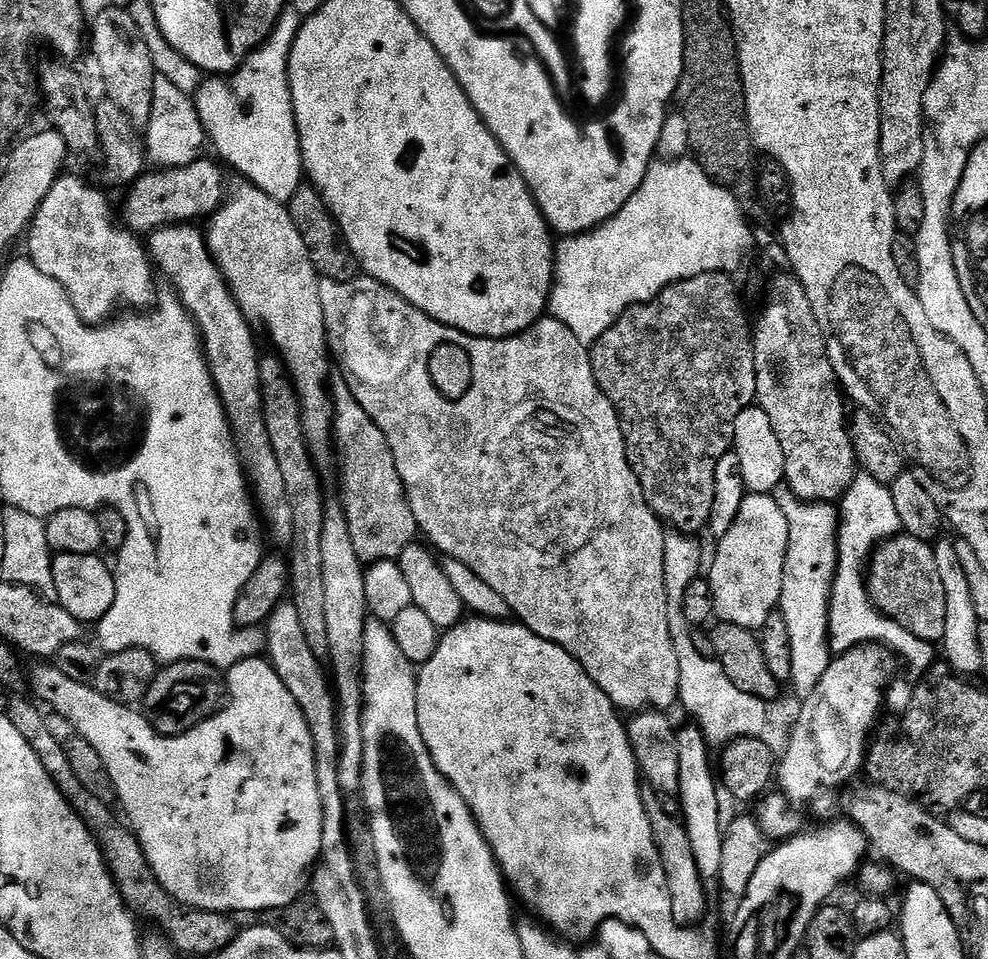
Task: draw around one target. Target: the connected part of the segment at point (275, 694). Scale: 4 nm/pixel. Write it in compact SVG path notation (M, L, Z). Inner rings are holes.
M253 658L243 660L227 669L226 672L226 703L219 712L215 712L209 720L203 720L198 726L194 726L189 732L183 736L163 736L161 732L155 732L152 728L152 723L148 721L147 716L143 711L137 710L135 707L119 704L110 698L106 698L106 694L102 694L92 684L83 684L82 682L74 682L74 678L66 678L66 674L62 674L62 670L56 668L55 663L40 662L36 669L31 669L30 672L30 688L36 691L35 699L41 705L49 704L51 711L57 716L68 719L76 728L76 735L81 736L86 742L90 742L90 746L94 746L94 750L98 750L98 755L102 758L102 766L106 766L106 770L110 774L110 782L114 782L114 790L116 791L116 800L118 801L119 811L122 813L123 819L126 821L129 828L135 832L138 842L142 846L142 850L146 854L146 862L150 862L150 870L154 870L154 878L158 878L158 882L163 886L174 899L182 902L190 908L198 910L206 910L207 912L222 912L225 914L237 914L236 912L268 912L271 908L283 910L287 904L293 904L294 901L301 899L303 890L310 880L310 873L316 867L316 860L320 857L322 850L322 794L318 794L318 770L316 769L316 759L314 758L314 738L310 736L310 726L306 724L306 718L302 714L302 710L298 710L298 702L294 702L294 697L290 695L290 690L286 690L286 686L282 686L282 678L278 678L278 674L272 669L271 663L264 658Z

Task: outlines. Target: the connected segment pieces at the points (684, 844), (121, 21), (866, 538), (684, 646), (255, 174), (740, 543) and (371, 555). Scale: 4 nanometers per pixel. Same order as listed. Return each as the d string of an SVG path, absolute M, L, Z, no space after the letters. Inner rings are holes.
M646 782L641 783L642 806L646 810L646 818L650 818L650 826L654 834L656 849L662 862L662 870L666 874L666 886L670 894L670 910L674 914L674 922L683 928L692 928L708 912L708 896L704 893L706 881L698 870L698 862L694 854L694 846L690 846L690 834L679 819L676 820L664 809L665 801L661 793L650 787Z
M127 8L103 10L90 24L90 52L100 67L100 76L104 79L107 99L114 102L130 118L133 125L144 126L150 118L154 99L154 82L157 76L154 61L150 58L146 40L139 33L136 22Z
M861 471L852 479L850 486L840 497L838 511L840 513L840 529L836 535L838 558L836 577L830 594L828 644L836 654L848 652L859 644L880 644L899 659L901 656L917 674L927 672L937 659L937 645L910 634L910 630L898 626L898 622L894 622L890 617L883 616L873 606L868 596L866 569L872 553L879 544L889 540L891 536L901 535L902 532L902 518L898 518L898 509L894 507L891 487Z
M673 532L667 533L663 544L663 577L665 579L666 589L666 622L669 623L670 640L674 643L674 654L678 659L678 670L680 671L680 699L679 707L684 707L690 715L693 716L695 727L701 728L704 736L708 739L709 745L723 746L737 740L740 736L759 737L760 732L768 724L768 708L769 705L763 700L754 698L750 694L746 694L742 690L738 690L738 686L734 686L734 682L730 682L730 678L726 678L726 674L722 670L722 666L716 663L715 659L707 660L694 650L690 631L692 625L689 619L686 618L685 612L685 594L689 589L690 582L699 577L700 548L693 537L689 535Z
M285 7L268 39L255 48L235 72L205 79L194 93L204 135L210 144L220 148L219 159L229 169L236 168L247 183L285 206L306 180L288 81L290 50L294 38L298 38L301 23L300 13Z
M745 495L742 510L738 510L738 518L734 518L734 526L719 537L716 557L712 560L712 576L710 583L714 590L715 619L725 624L742 626L759 630L770 618L772 612L780 606L782 594L782 574L786 566L786 550L788 549L788 527L786 516L782 514L782 506L775 495Z
M333 379L330 391L334 452L338 460L340 456L340 492L344 495L342 507L350 526L350 539L354 541L354 554L358 554L365 565L375 564L378 560L399 561L402 550L417 539L418 529L414 510L410 510L408 495L390 450L390 442L386 442L386 434L382 434L370 414L362 410L358 398L354 398L345 380Z

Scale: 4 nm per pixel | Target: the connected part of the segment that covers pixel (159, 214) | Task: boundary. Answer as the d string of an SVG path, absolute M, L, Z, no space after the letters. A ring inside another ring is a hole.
M200 158L187 168L145 171L127 189L123 227L133 234L151 234L160 228L170 228L173 224L196 222L199 216L207 217L215 212L225 203L230 187L224 177L225 169L215 159L205 160Z

